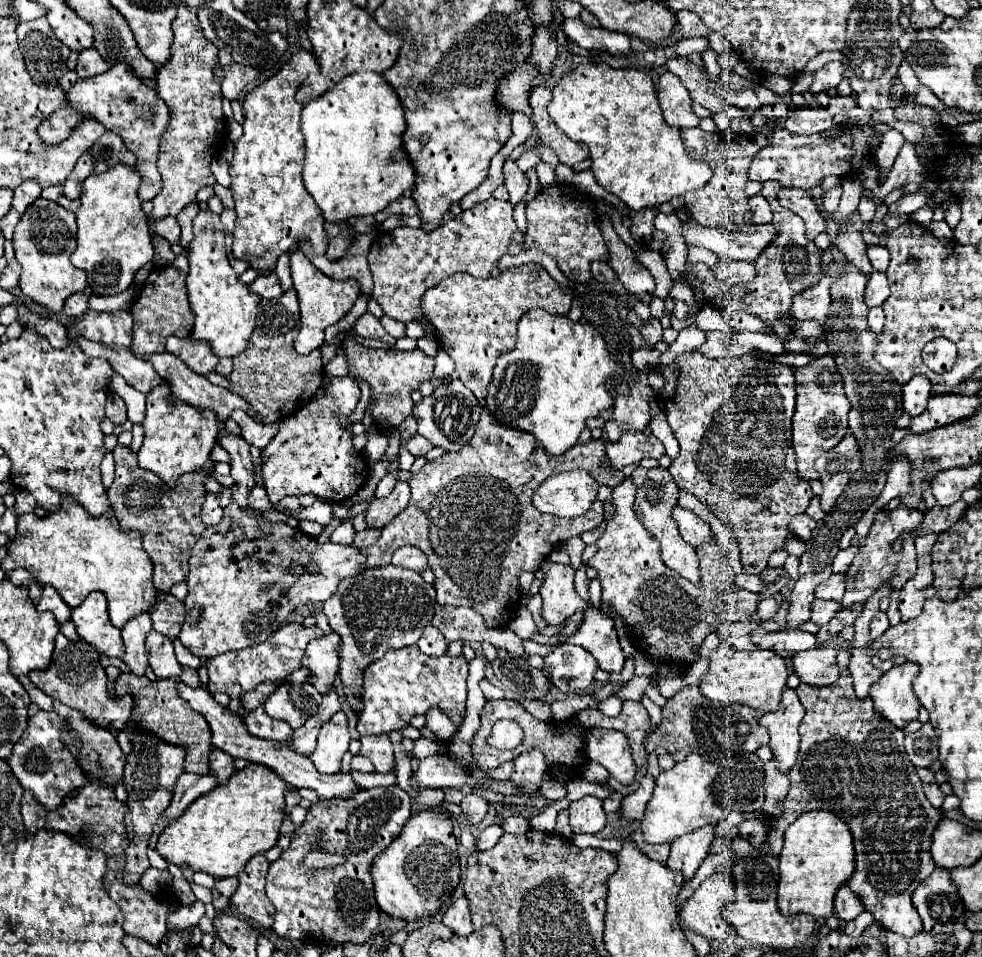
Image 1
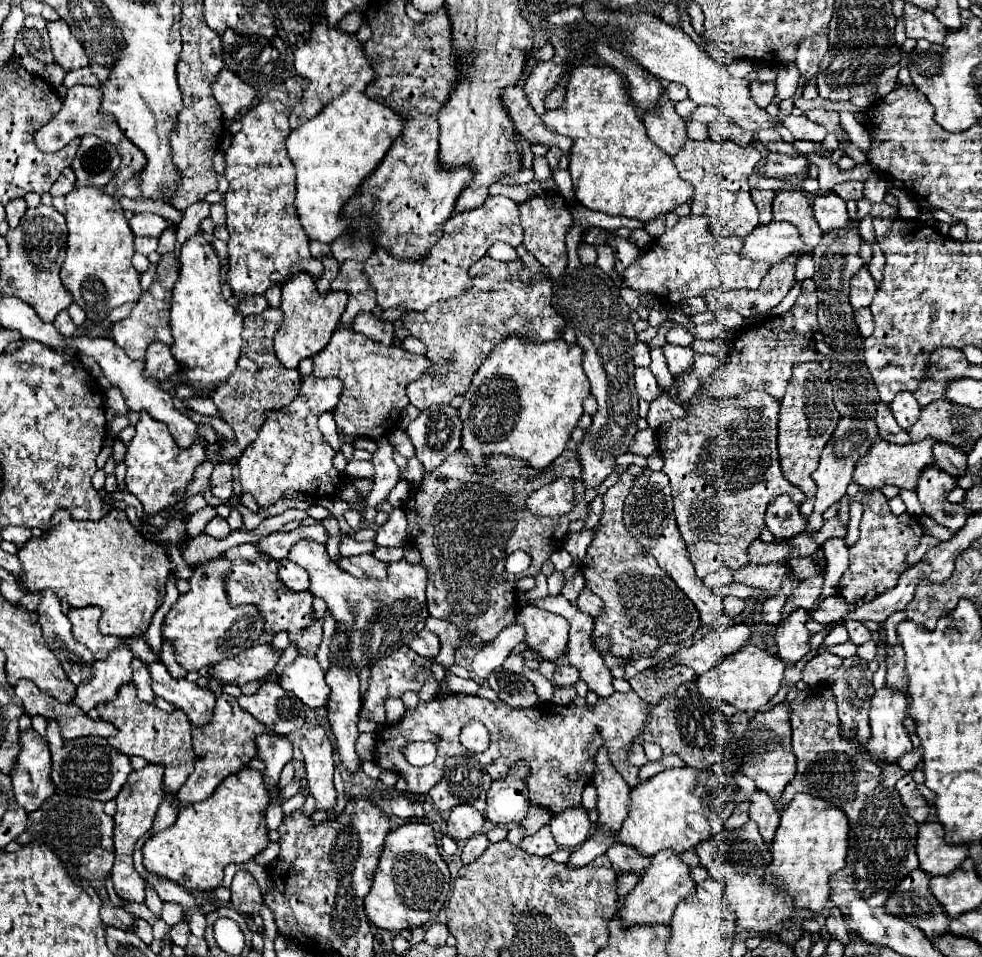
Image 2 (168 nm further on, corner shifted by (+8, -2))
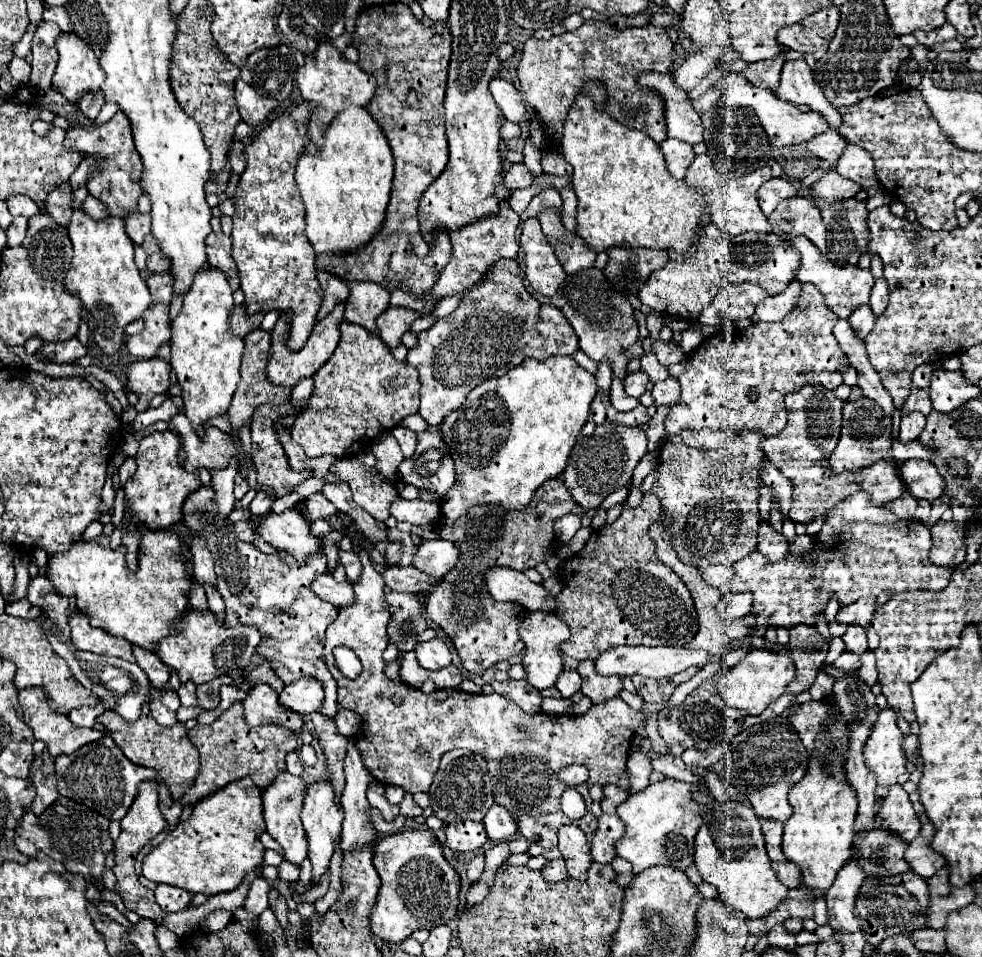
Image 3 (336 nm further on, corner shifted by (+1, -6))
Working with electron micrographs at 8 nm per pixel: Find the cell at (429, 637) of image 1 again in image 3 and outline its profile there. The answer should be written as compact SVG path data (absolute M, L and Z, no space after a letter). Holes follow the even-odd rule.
M432 638L428 642L422 642L416 646L416 656L422 668L426 670L440 670L450 664L450 652L442 638Z

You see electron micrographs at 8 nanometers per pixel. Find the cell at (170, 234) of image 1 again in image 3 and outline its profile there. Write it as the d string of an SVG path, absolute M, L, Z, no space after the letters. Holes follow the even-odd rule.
M134 212L124 218L126 224L126 234L134 244L142 244L144 236L150 232L150 214L140 214Z

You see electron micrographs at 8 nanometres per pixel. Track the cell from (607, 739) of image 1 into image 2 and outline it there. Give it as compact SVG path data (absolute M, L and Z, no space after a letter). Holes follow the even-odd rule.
M601 746L595 754L593 784L597 786L597 794L599 794L597 826L601 826L605 830L619 830L629 812L631 788L627 786L623 776L619 776L619 772L615 772L605 746Z

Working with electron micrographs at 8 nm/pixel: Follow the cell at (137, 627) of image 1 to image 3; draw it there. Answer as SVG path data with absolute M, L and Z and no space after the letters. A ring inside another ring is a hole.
M96 704L96 706L82 706L82 708L78 708L78 710L72 710L72 712L68 714L68 718L70 718L70 722L72 722L74 726L92 728L94 722L96 722L94 718L98 718L104 710L106 710L106 708L104 708L102 704Z

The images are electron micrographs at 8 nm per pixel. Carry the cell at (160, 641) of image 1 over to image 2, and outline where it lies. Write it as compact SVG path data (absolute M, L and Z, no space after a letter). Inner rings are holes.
M133 658L131 668L133 668L133 684L135 684L135 688L137 688L137 696L139 696L143 702L153 702L151 674L147 672L147 664L141 662L139 658Z

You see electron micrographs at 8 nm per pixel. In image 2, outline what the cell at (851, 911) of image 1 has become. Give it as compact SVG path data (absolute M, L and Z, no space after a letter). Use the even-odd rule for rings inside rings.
M831 908L829 910L829 916L827 916L827 920L825 920L825 930L833 936L833 938L839 938L839 940L849 940L849 930L847 930L847 926L845 926L845 918L843 918L843 914L839 912L839 908Z

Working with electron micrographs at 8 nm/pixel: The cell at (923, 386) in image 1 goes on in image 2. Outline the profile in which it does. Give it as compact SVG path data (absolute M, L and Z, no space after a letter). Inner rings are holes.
M899 392L891 402L891 412L903 430L909 430L915 424L915 420L919 418L919 410L921 406L911 392Z

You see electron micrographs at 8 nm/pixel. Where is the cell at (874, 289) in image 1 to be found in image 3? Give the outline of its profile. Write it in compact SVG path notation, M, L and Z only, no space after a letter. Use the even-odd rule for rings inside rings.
M798 236L794 240L790 240L790 244L802 254L802 264L796 272L798 280L800 282L812 282L822 294L824 294L824 300L826 300L826 306L836 312L838 318L848 318L858 306L862 304L868 304L868 298L870 298L870 290L874 286L874 276L870 270L862 270L858 266L844 266L844 268L838 268L834 266L826 256L820 254L818 248L814 248L814 244L810 244L810 240Z

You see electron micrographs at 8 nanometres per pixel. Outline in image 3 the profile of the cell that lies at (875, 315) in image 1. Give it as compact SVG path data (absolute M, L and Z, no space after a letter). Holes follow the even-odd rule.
M862 306L862 308L858 308L858 310L848 318L848 322L850 322L854 334L860 336L860 338L866 338L866 336L870 334L870 330L874 328L874 320L876 320L876 318L872 316L870 306Z

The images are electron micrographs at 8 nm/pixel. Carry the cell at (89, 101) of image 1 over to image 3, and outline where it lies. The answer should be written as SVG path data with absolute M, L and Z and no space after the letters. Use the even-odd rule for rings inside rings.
M116 112L110 122L100 128L76 128L72 126L66 134L64 146L70 152L80 152L84 156L92 156L102 160L98 170L88 180L88 192L98 198L110 216L126 216L138 210L138 198L142 196L140 176L142 176L142 160L134 148L134 138L130 136L130 120L126 120L124 112Z

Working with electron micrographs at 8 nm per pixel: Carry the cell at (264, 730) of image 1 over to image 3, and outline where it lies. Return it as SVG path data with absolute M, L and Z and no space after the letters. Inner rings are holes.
M290 772L278 774L278 778L266 788L264 792L264 820L266 820L266 832L280 844L284 852L284 860L300 868L302 860L308 854L308 842L306 842L306 832L300 822L300 808L302 808L302 798L304 798L306 782L300 776L292 776Z

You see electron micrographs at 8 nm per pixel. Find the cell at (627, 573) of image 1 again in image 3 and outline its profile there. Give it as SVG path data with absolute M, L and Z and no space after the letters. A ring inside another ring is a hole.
M646 492L638 508L622 510L620 518L612 526L602 526L590 534L582 552L574 554L568 562L562 564L560 584L562 592L556 596L554 612L570 628L570 640L560 644L560 650L576 660L594 660L600 652L622 646L622 644L642 644L642 646L686 646L698 632L698 616L692 602L692 596L686 584L662 564L656 556L654 540L650 540L648 528L660 516L660 500Z

